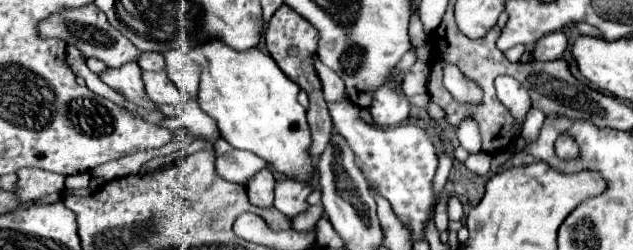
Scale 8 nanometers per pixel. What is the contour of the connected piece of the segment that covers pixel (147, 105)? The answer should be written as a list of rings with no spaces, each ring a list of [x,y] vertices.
[[[125,64],[119,70],[109,68],[105,74],[101,74],[99,78],[111,86],[115,92],[119,92],[125,100],[133,102],[135,106],[143,106],[145,110],[159,110],[159,106],[149,100],[149,96],[145,96],[145,88],[143,88],[143,80],[141,80],[141,68],[139,64]]]

